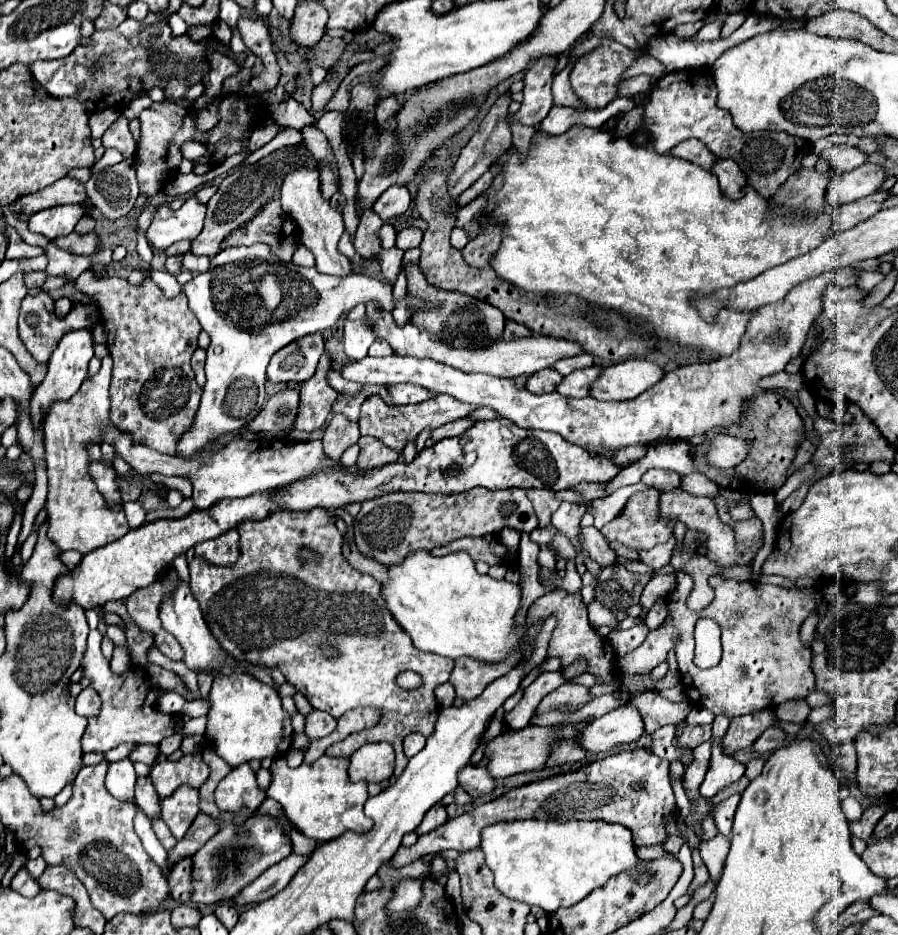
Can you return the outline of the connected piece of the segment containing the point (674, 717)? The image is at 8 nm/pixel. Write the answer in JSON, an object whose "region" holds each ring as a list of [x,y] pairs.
{"region":[[[636,693],[636,695],[632,695],[630,703],[638,707],[648,733],[654,733],[656,729],[660,729],[668,723],[678,725],[690,713],[688,701],[670,703],[670,701],[662,699],[658,693]]]}

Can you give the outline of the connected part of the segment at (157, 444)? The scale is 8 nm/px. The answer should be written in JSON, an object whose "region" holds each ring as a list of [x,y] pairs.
{"region":[[[84,271],[76,279],[76,287],[98,303],[100,321],[106,331],[106,347],[114,359],[110,421],[122,431],[132,433],[136,443],[174,455],[176,439],[192,423],[202,395],[190,367],[190,357],[198,349],[198,333],[202,327],[196,315],[192,315],[188,301],[184,295],[168,299],[150,279],[142,285],[130,285],[120,277],[94,279],[92,271]]]}

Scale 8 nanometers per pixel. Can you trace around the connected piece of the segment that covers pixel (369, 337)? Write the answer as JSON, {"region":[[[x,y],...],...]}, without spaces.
{"region":[[[360,319],[360,321],[346,321],[342,343],[344,343],[344,353],[352,361],[364,359],[370,345],[374,343],[374,339],[376,339],[376,335],[374,335],[372,327],[366,325],[364,319]]]}

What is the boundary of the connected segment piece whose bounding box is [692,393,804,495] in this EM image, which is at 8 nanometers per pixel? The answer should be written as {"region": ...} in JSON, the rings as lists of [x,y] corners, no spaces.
{"region":[[[776,393],[758,395],[752,403],[752,409],[744,415],[744,421],[738,423],[736,427],[732,427],[732,431],[728,431],[728,433],[750,441],[750,451],[748,451],[746,459],[732,469],[716,469],[708,461],[702,461],[704,451],[698,451],[692,455],[696,467],[704,475],[708,475],[718,487],[724,487],[730,491],[738,491],[744,495],[778,491],[786,481],[788,469],[796,457],[800,443],[804,441],[804,425],[802,425],[802,419],[798,417],[794,405],[790,405],[786,399],[782,399]]]}

